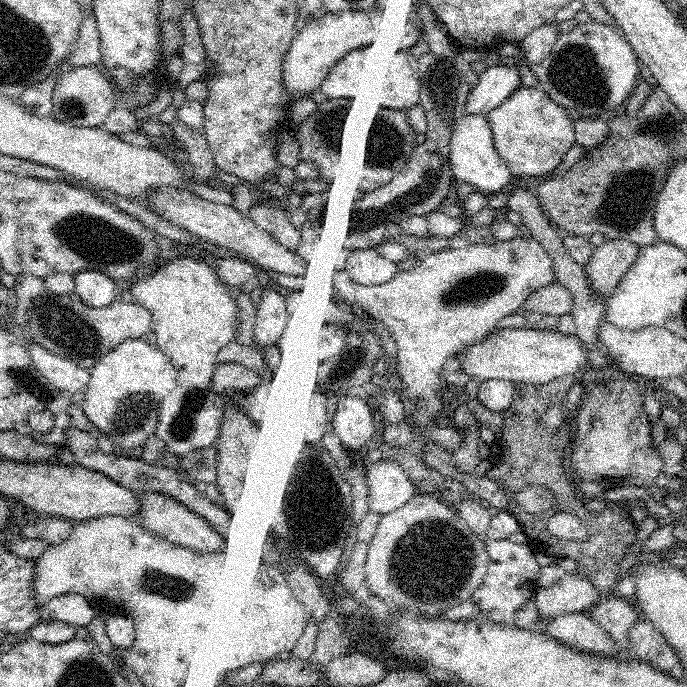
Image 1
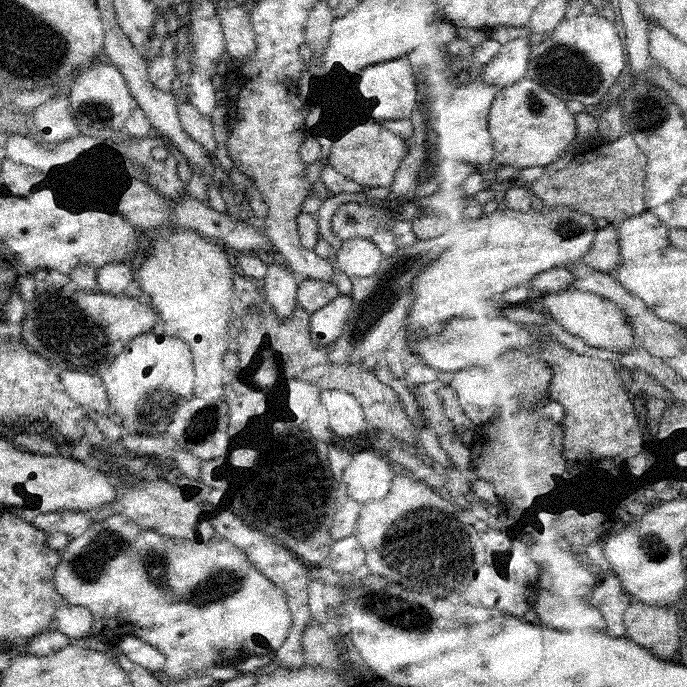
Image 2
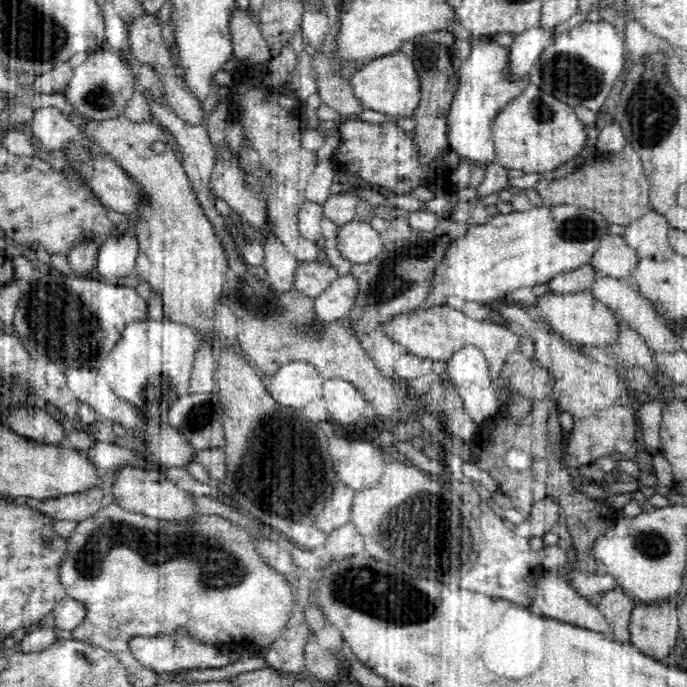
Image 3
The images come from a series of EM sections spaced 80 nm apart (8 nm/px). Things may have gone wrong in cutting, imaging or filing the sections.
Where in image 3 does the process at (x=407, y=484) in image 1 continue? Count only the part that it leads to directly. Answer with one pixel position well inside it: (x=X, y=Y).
(x=363, y=469)

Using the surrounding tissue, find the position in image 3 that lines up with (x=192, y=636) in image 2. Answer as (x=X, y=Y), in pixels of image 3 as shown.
(x=190, y=630)

